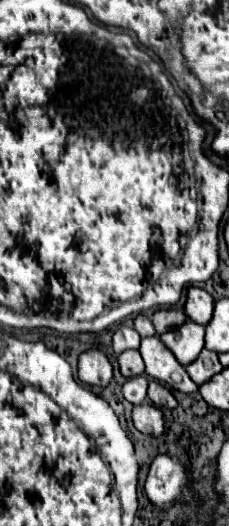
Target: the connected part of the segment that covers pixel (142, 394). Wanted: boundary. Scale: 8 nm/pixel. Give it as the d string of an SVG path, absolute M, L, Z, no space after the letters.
M144 376L128 378L126 384L122 386L122 394L128 402L132 402L136 406L136 404L146 402L146 388L148 388L148 378L144 378Z

